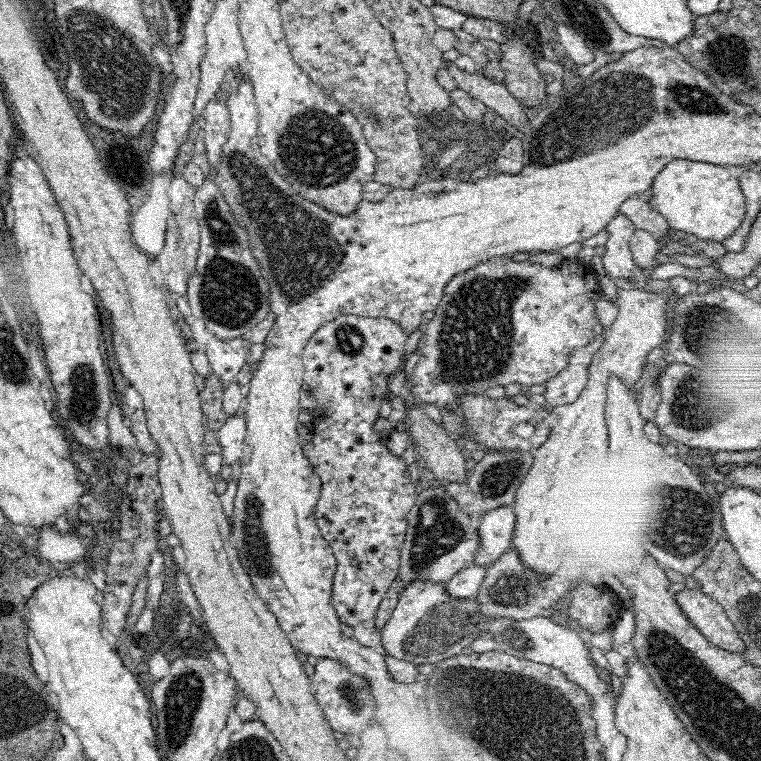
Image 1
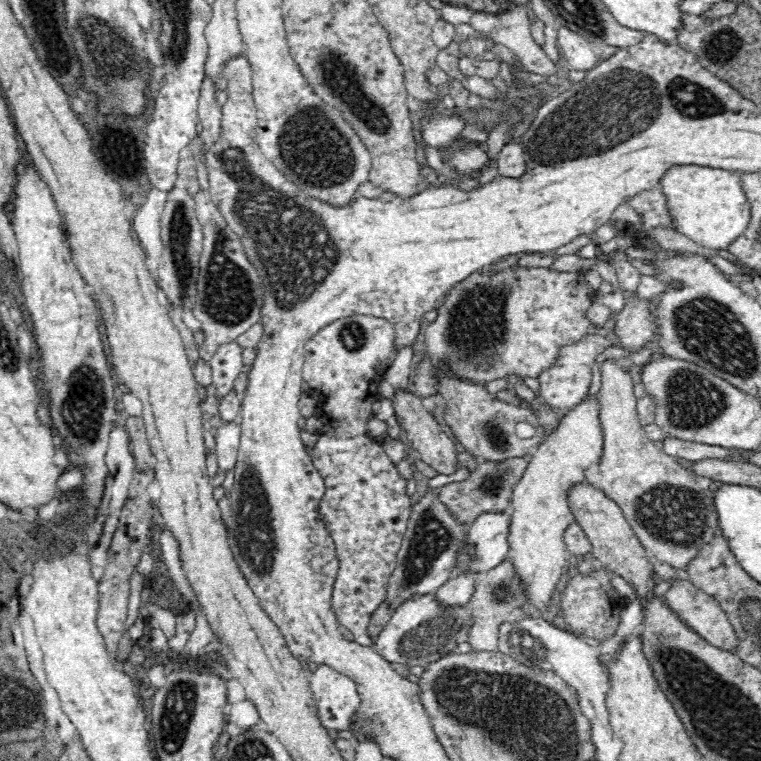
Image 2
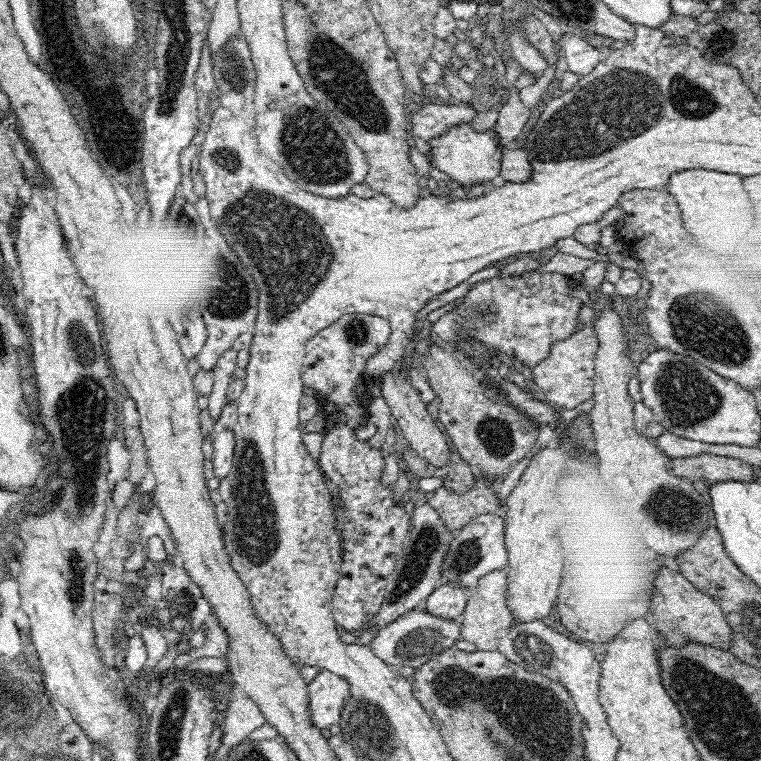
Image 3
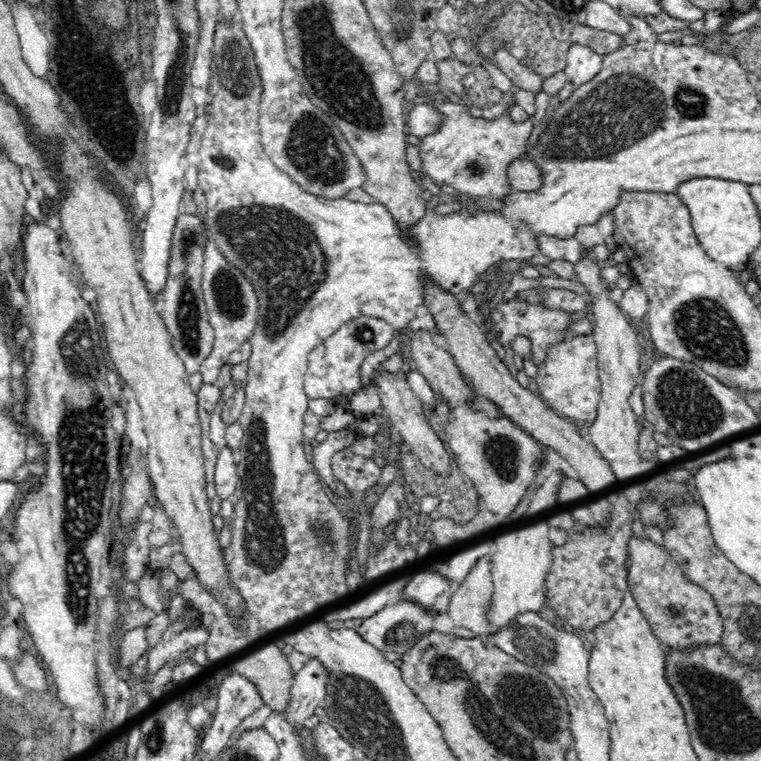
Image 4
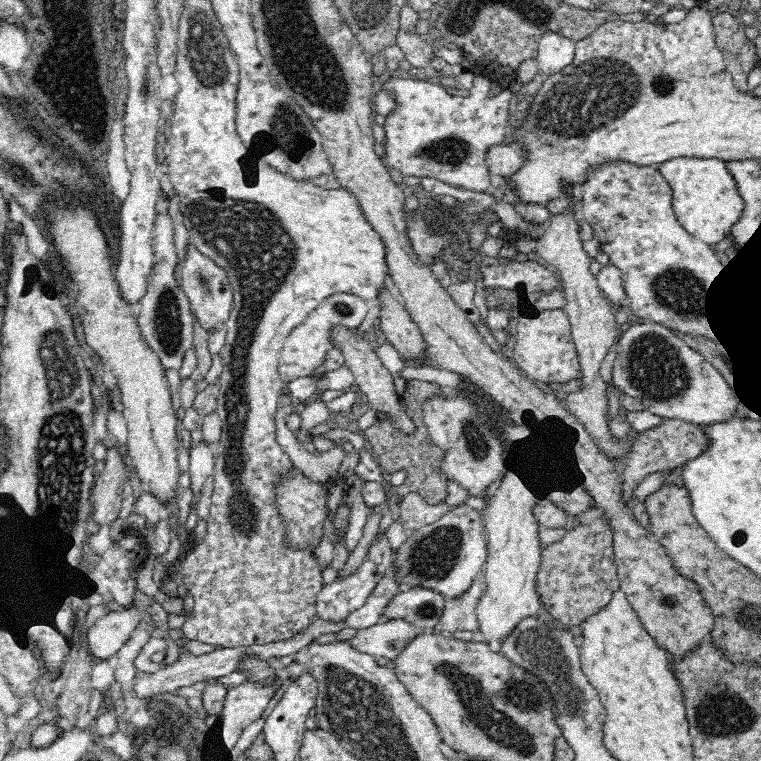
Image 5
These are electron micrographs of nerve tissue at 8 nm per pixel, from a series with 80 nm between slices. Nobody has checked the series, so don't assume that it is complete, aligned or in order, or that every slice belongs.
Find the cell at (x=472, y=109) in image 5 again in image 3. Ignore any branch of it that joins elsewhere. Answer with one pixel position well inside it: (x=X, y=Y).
(x=471, y=158)

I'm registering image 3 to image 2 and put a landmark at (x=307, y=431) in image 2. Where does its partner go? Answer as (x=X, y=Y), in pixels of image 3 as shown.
(x=307, y=431)

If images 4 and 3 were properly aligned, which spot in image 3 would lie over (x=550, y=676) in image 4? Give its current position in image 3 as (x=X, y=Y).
(x=555, y=686)

